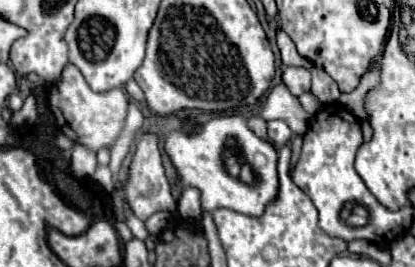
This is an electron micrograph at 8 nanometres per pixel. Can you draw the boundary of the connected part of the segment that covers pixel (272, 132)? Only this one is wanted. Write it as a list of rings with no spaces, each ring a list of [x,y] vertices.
[[[269,121],[269,137],[277,143],[277,145],[287,145],[291,139],[291,129],[285,121]]]

